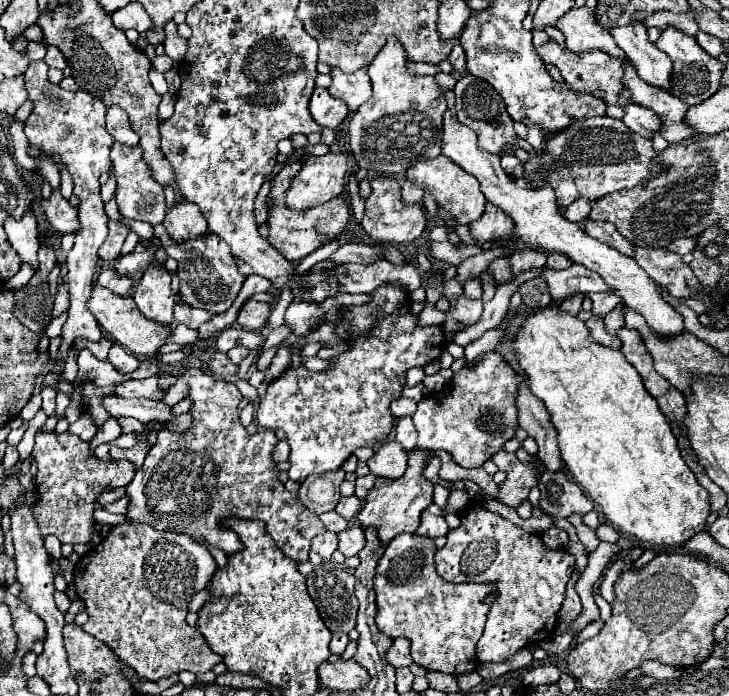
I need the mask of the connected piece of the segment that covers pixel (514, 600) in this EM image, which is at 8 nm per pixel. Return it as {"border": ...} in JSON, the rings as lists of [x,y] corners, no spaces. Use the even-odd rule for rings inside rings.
{"border":[[[472,505],[460,521],[460,527],[446,535],[448,543],[436,551],[436,569],[446,581],[498,581],[500,593],[488,613],[476,653],[480,661],[506,661],[520,647],[546,639],[556,627],[576,561],[566,549],[548,549],[538,533],[522,531],[484,505]]]}

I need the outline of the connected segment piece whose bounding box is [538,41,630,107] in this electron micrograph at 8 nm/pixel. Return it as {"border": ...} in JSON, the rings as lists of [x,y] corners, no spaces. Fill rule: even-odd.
{"border":[[[550,41],[546,47],[538,51],[540,59],[546,65],[556,65],[562,73],[562,79],[568,83],[570,89],[580,93],[592,93],[596,97],[602,97],[606,103],[614,105],[626,105],[630,101],[630,91],[622,85],[622,61],[612,59],[602,51],[584,51],[584,53],[572,53],[570,49],[564,49]]]}

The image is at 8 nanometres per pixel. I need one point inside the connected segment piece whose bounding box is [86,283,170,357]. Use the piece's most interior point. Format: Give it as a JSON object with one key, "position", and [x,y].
{"position":[118,316]}

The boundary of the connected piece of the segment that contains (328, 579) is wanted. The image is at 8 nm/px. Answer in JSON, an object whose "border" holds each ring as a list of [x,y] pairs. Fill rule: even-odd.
{"border":[[[316,567],[308,577],[308,593],[318,607],[326,627],[348,633],[356,625],[358,601],[354,597],[354,575],[342,567]]]}

